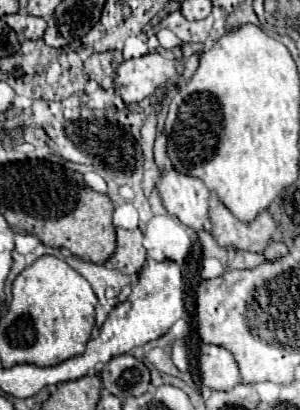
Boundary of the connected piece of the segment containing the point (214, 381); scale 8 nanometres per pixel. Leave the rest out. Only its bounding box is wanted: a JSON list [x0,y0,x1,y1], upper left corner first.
[199,344,241,392]

